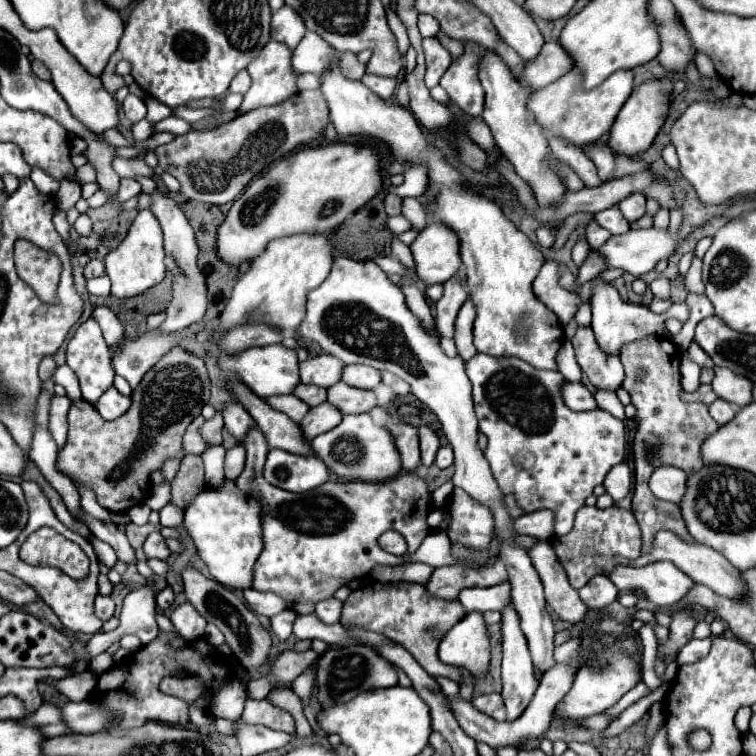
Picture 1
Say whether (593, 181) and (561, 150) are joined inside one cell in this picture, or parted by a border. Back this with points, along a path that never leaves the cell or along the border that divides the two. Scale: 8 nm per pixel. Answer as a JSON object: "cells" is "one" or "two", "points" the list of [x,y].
{"cells":"one","points":[[575,164]]}

